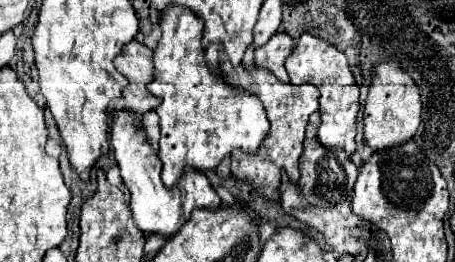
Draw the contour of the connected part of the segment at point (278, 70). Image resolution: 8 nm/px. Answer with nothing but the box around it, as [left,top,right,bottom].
[255,33,293,83]

